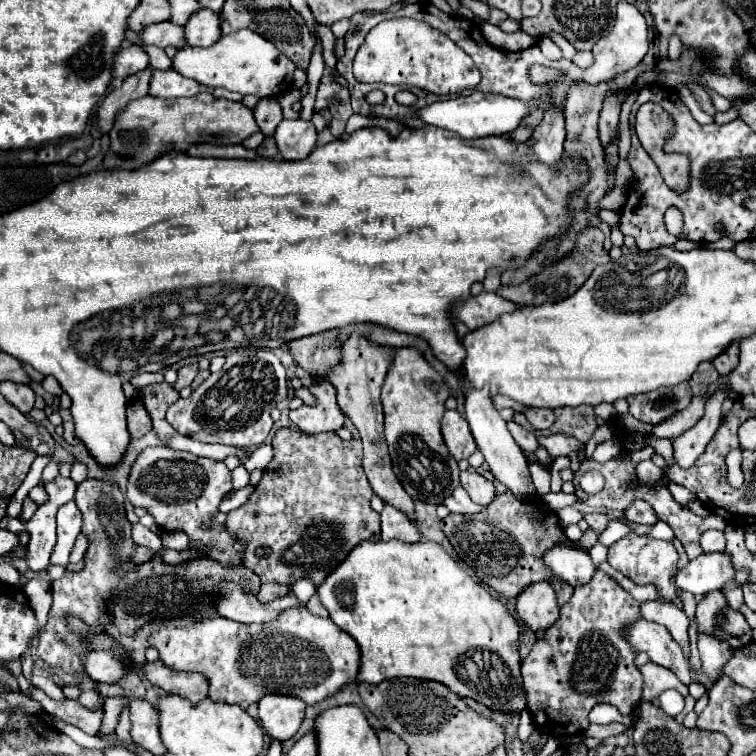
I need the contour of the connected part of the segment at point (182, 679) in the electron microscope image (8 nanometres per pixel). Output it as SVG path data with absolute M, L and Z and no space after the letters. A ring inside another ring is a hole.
M160 661L144 663L142 673L152 685L164 689L168 695L180 695L194 705L204 701L204 697L208 695L208 681L206 681L206 677L202 677L198 673L174 671L170 667L162 665Z

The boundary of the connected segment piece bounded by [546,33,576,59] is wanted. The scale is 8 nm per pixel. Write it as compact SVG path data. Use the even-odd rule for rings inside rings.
M548 33L546 37L550 37L562 51L564 51L564 59L572 59L574 57L574 53L576 53L576 49L562 37L562 35L558 35L558 33Z

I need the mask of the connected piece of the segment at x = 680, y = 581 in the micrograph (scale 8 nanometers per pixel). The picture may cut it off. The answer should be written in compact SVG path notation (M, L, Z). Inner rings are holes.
M702 553L676 573L676 585L692 595L706 595L722 589L722 585L734 579L734 567L726 553Z

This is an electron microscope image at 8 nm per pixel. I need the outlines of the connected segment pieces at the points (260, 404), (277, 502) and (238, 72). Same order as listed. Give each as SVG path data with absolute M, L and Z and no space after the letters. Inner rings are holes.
M236 349L226 355L226 363L218 373L192 391L188 399L170 405L166 419L182 435L204 443L222 443L242 449L262 445L274 425L270 411L288 395L286 369L270 349Z
M282 427L272 437L272 447L274 459L266 465L260 483L242 507L228 513L226 525L234 535L246 541L244 565L252 569L262 583L292 585L296 579L306 577L312 579L314 585L320 585L360 541L380 541L380 515L370 507L374 491L362 469L362 441L342 441L336 433L308 435Z
M240 29L236 33L224 35L212 47L184 47L174 57L174 69L200 85L206 87L224 87L242 95L258 97L276 97L278 87L284 91L292 85L292 73L296 65L284 53L280 53L270 41L260 37L250 29Z

